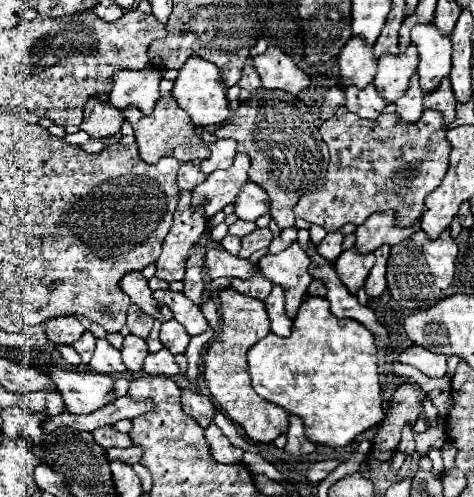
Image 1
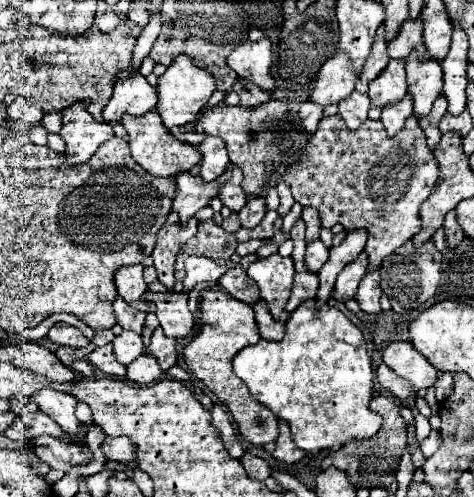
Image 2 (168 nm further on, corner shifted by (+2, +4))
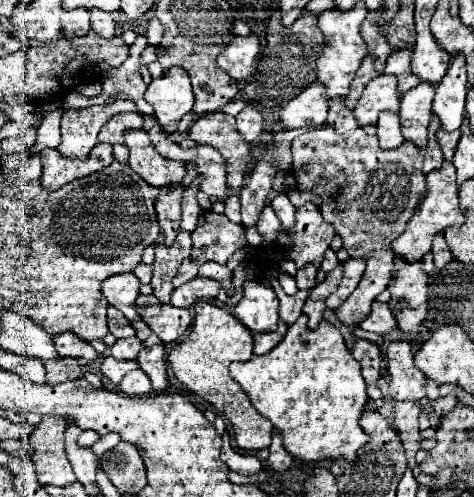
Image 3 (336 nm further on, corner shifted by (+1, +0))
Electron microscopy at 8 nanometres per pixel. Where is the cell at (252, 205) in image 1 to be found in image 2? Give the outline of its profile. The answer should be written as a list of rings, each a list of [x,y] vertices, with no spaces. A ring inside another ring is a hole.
[[[232,166],[230,180],[226,180],[226,184],[222,184],[222,188],[218,192],[218,198],[224,202],[224,206],[228,206],[234,212],[242,210],[246,204],[246,198],[248,198],[246,192],[242,190],[240,182],[242,182],[242,172],[238,166]]]

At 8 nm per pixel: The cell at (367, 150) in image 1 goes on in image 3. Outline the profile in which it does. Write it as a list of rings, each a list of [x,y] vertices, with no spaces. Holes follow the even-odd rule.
[[[321,128],[297,136],[291,144],[293,152],[293,178],[299,192],[311,192],[321,198],[323,218],[335,226],[335,232],[343,238],[343,248],[351,258],[363,258],[367,270],[353,290],[353,294],[339,306],[337,316],[349,328],[359,324],[371,302],[381,294],[389,280],[395,262],[391,242],[405,230],[405,224],[413,216],[427,180],[423,174],[423,150],[411,142],[403,142],[395,150],[383,150],[377,136],[365,134],[363,128],[355,132],[337,134],[335,128]]]

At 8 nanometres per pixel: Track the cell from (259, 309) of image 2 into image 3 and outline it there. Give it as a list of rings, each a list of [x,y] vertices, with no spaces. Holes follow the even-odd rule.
[[[279,332],[255,334],[255,354],[267,354],[283,336]]]

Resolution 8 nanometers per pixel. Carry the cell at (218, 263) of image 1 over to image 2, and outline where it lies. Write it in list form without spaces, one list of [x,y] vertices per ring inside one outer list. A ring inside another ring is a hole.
[[[204,256],[186,258],[186,276],[182,280],[182,292],[190,292],[200,282],[216,282],[226,272],[224,264],[216,264]]]

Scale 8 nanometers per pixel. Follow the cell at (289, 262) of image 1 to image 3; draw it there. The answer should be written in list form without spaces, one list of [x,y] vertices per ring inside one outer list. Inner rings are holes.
[[[247,280],[243,284],[243,298],[233,314],[251,332],[273,332],[279,322],[279,298],[271,286]]]

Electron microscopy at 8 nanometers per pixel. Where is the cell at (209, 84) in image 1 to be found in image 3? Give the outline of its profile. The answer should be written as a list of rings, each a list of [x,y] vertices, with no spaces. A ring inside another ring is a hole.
[[[173,66],[147,86],[145,100],[155,108],[159,126],[169,134],[175,132],[181,116],[191,112],[195,104],[189,74],[183,68]]]

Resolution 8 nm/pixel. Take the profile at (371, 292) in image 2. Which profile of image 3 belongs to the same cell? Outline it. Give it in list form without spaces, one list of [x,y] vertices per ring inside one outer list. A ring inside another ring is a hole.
[[[373,302],[371,304],[371,312],[365,316],[365,320],[361,320],[359,326],[363,330],[375,332],[375,334],[385,334],[391,328],[395,328],[397,322],[395,322],[395,316],[389,310],[389,304],[377,304],[377,302]]]

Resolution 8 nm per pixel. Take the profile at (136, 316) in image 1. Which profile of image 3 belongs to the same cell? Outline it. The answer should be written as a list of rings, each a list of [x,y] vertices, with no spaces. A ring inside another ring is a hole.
[[[113,306],[107,308],[107,322],[109,322],[109,330],[111,334],[115,334],[115,338],[129,338],[135,336],[135,328],[131,326],[131,322]]]

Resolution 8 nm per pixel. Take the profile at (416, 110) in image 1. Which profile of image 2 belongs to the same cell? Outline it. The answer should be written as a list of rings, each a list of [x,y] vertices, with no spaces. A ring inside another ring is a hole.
[[[410,96],[400,100],[398,104],[384,106],[380,120],[382,120],[388,136],[396,136],[404,128],[404,122],[406,122],[406,118],[410,114],[412,114],[412,100],[410,100]]]

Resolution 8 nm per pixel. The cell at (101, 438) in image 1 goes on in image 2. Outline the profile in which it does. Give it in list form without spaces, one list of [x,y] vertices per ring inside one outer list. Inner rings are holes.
[[[126,436],[120,438],[106,438],[102,444],[102,452],[110,462],[118,462],[118,464],[126,464],[128,468],[136,470],[138,462],[136,462],[136,448],[134,442]]]

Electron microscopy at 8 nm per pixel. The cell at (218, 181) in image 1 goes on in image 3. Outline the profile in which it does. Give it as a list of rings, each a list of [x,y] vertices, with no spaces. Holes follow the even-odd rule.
[[[183,186],[163,188],[155,200],[155,210],[159,216],[161,232],[165,234],[165,242],[171,244],[177,238],[179,224],[181,224],[181,200],[183,200]]]

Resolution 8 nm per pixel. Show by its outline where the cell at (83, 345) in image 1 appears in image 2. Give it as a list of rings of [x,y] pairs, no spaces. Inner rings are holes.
[[[88,344],[86,348],[66,348],[66,346],[60,346],[54,354],[58,356],[58,360],[64,364],[64,366],[72,366],[74,360],[84,360],[96,346],[94,344]]]

